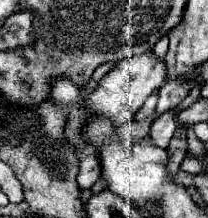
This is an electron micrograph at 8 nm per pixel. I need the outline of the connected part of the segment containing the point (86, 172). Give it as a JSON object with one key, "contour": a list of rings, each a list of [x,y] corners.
{"contour":[[[90,153],[80,161],[80,173],[78,173],[78,185],[80,189],[90,189],[102,175],[98,155]]]}

